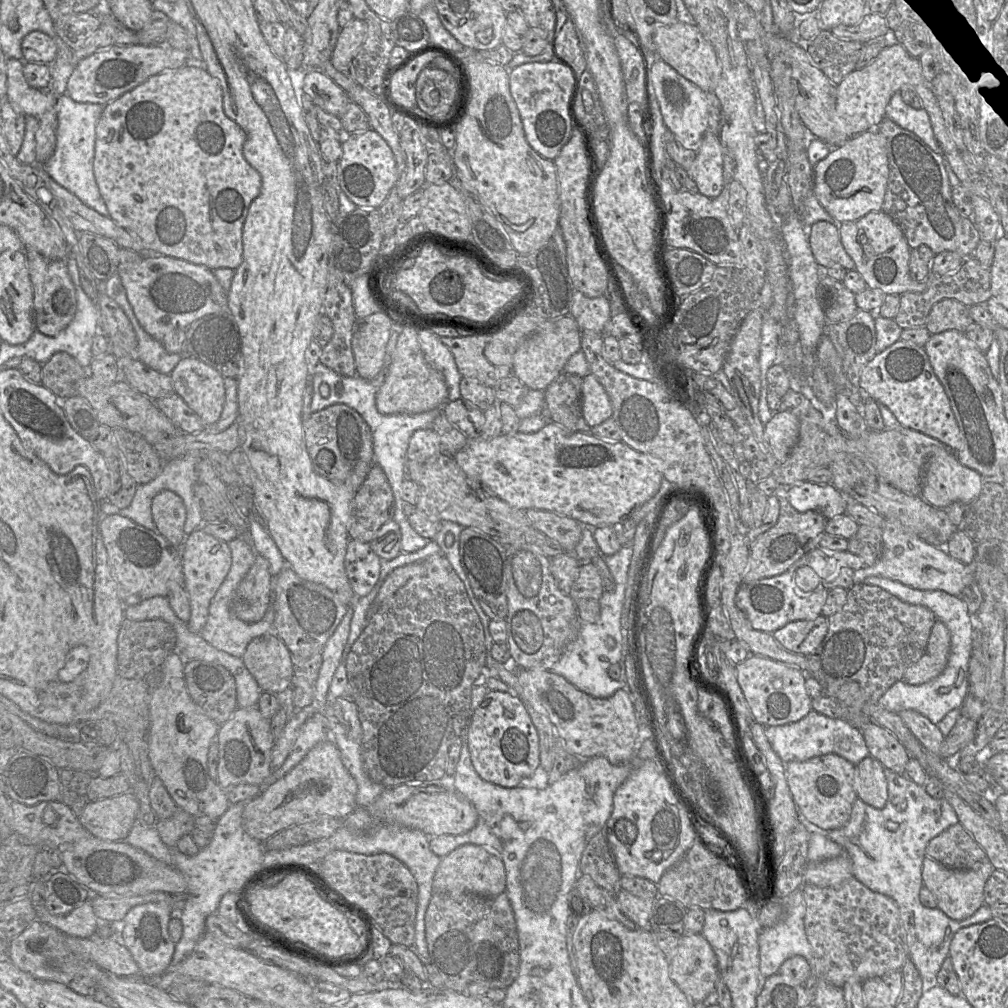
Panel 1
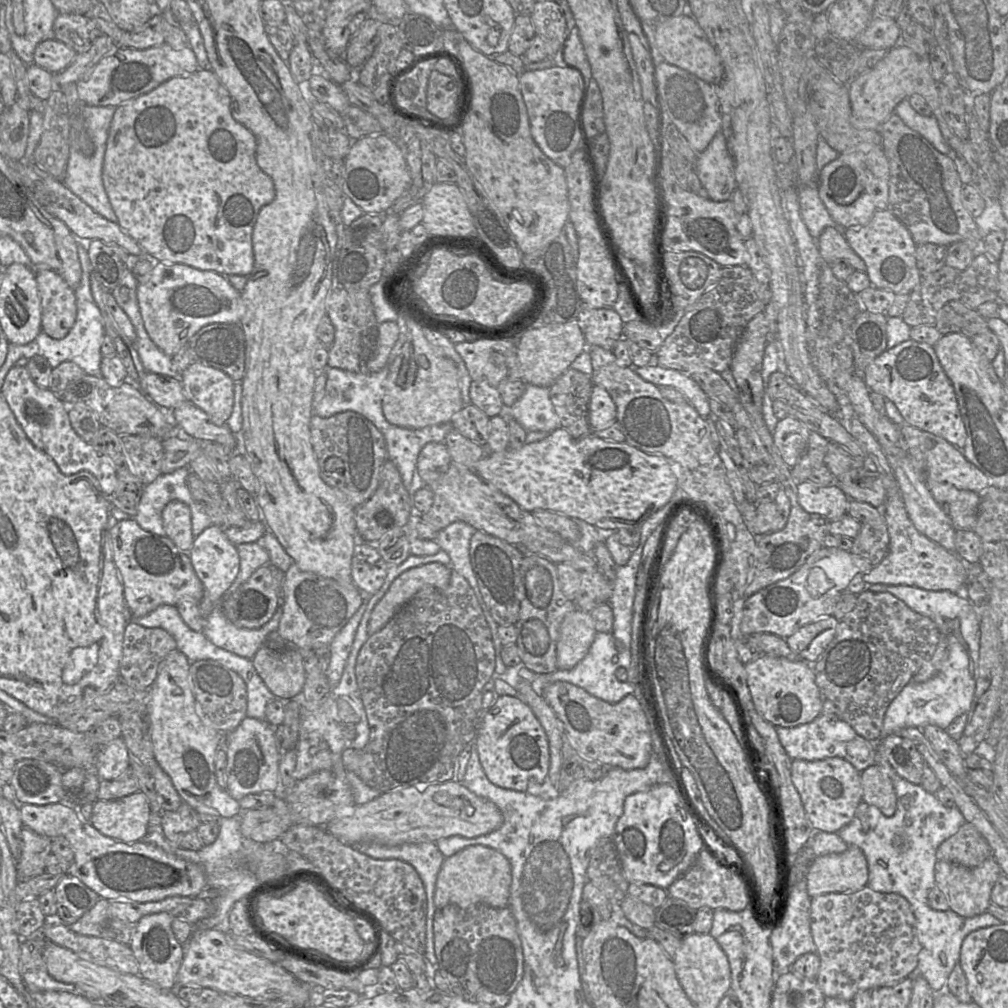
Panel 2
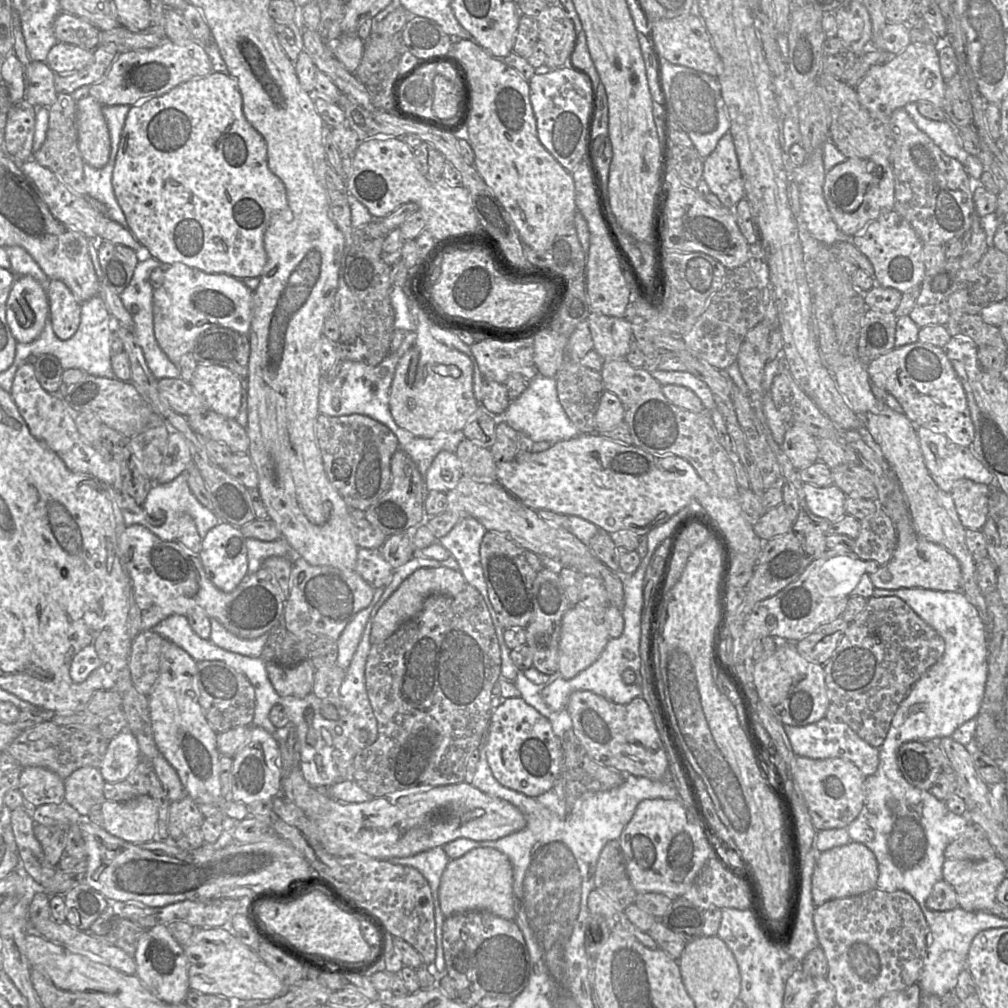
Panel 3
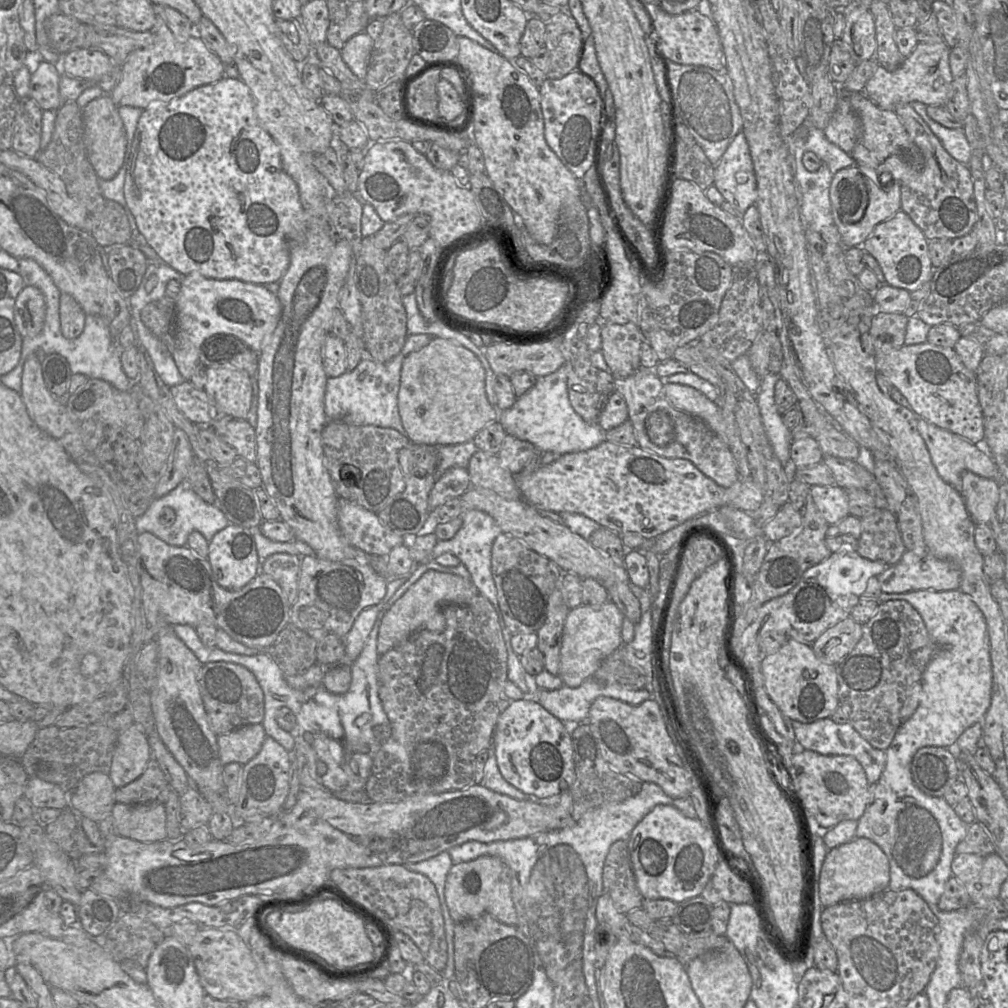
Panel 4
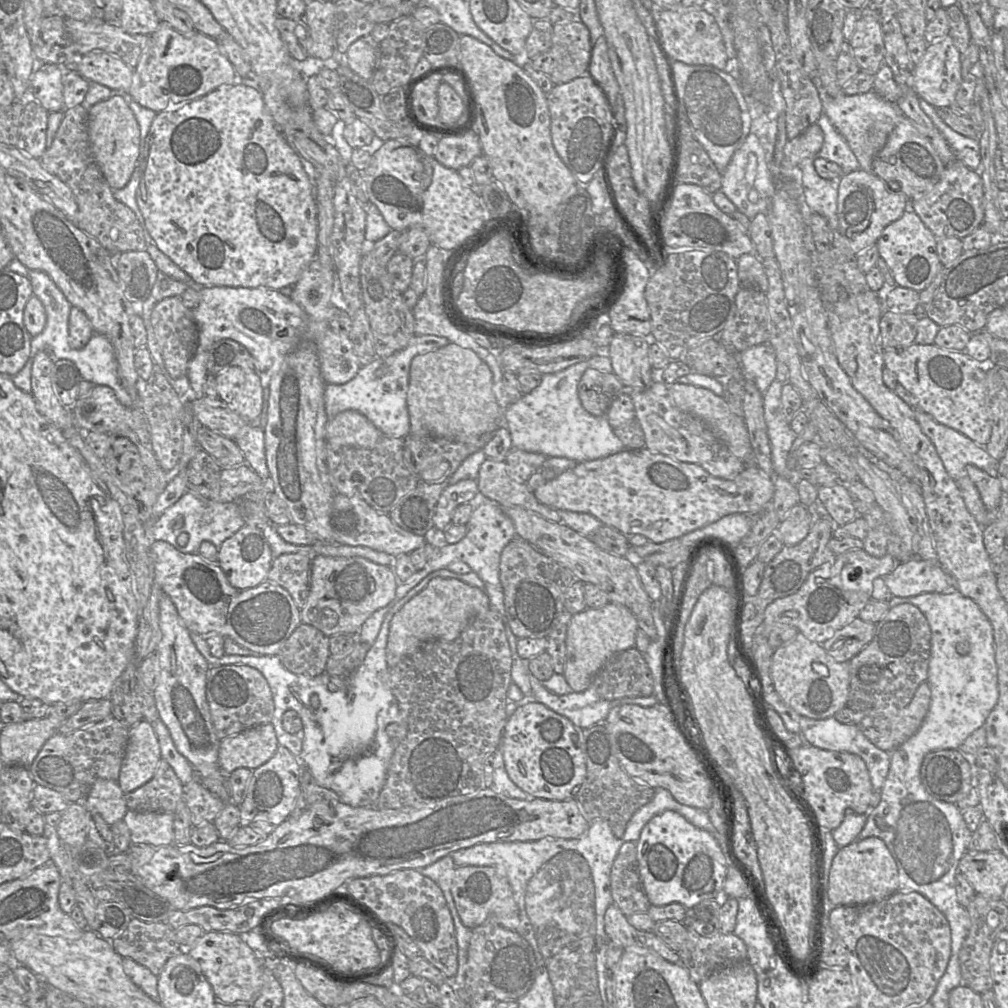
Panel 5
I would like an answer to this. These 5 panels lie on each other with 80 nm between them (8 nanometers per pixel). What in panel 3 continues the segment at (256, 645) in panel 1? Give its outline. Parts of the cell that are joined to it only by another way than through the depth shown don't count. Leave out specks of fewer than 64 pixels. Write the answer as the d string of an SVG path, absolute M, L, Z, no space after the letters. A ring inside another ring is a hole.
M308 659L291 667L267 662L266 670L271 684L280 696L302 698L312 692L316 669Z

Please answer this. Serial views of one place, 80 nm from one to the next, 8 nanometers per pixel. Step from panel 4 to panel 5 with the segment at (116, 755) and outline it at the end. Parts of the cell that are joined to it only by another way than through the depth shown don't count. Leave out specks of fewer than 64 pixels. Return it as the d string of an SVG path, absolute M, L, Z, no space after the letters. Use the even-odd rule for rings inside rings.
M142 720L130 727L117 784L124 793L136 790L153 778L160 760L160 747L152 723Z

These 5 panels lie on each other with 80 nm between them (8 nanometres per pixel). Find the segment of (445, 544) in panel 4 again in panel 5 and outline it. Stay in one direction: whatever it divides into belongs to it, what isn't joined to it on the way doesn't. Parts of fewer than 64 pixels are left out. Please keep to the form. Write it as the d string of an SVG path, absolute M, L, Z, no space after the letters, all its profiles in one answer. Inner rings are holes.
M479 493L471 503L474 503L475 508L466 525L465 537L455 544L441 547L434 559L429 562L430 572L447 568L452 562L465 562L484 582L484 591L489 597L491 607L496 609L501 616L505 616L508 621L504 605L504 592L500 581L500 558L504 547L518 536L512 520L496 502Z

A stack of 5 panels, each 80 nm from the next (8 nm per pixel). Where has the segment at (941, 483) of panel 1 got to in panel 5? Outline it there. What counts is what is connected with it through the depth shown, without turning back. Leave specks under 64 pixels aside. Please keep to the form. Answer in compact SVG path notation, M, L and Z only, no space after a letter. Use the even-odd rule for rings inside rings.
M918 406L914 408L922 432L930 439L947 473L955 481L967 475L965 468L974 465L990 476L998 476L999 461L962 433L936 422Z

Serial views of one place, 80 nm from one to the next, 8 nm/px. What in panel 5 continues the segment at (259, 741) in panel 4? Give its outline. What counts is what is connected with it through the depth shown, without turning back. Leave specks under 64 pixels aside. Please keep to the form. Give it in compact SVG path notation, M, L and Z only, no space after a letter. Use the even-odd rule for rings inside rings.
M257 725L220 741L219 766L228 775L238 768L254 770L269 761L278 747L273 725Z

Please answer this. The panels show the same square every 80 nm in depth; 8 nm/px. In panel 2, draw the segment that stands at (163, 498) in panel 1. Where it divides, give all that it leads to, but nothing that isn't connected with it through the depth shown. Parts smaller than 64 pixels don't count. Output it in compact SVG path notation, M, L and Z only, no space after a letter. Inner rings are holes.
M178 500L167 503L162 511L162 524L166 537L181 551L191 550L195 537L188 505Z

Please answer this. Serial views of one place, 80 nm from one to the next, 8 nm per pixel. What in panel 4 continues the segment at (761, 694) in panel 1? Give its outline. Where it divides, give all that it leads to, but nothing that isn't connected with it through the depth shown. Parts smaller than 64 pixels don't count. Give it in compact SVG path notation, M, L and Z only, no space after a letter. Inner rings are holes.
M789 639L775 653L762 658L761 672L767 694L792 721L810 723L830 718L839 707L835 664L818 659L809 644Z

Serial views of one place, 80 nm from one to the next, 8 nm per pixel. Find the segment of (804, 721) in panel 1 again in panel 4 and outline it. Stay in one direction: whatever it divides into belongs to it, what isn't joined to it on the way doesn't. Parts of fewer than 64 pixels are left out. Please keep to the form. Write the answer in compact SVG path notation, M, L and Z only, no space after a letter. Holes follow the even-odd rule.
M824 718L810 723L793 721L793 729L796 742L803 749L822 755L853 756L862 765L870 785L874 785L880 779L886 762L885 751L871 746L850 723L837 724L831 718Z

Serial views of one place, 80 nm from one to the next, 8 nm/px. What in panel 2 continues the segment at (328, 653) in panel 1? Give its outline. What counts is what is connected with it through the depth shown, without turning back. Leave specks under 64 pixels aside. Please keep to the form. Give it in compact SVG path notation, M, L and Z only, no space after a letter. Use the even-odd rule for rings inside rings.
M365 599L357 612L351 617L348 623L338 632L329 644L331 659L326 670L326 675L331 688L339 682L343 674L345 664L352 649L357 628L361 622L365 610L367 609L366 605L367 600Z

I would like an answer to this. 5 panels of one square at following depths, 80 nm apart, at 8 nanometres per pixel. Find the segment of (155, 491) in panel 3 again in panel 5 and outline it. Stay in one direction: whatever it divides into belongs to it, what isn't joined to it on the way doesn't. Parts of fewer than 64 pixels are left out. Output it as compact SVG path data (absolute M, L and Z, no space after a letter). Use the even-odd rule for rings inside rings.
M186 491L182 497L164 511L157 519L145 524L148 548L154 541L165 541L182 553L198 553L203 541L211 542L217 548L245 524L235 502L219 503L206 499L193 491Z

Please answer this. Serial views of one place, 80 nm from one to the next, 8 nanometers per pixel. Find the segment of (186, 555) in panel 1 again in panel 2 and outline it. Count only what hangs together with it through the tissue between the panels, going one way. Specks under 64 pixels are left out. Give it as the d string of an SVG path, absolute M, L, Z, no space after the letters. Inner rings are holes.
M211 525L194 538L193 546L188 554L204 591L198 607L202 616L207 618L213 607L221 601L238 575L240 559L237 547L229 541L224 533L224 528Z

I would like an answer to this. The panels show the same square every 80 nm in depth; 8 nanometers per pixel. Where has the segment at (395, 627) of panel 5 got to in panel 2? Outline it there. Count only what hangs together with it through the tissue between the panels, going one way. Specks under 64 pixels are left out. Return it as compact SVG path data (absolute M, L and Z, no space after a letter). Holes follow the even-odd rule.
M428 563L401 573L374 606L368 624L368 635L381 630L395 614L422 588L446 587L452 569L440 563Z

